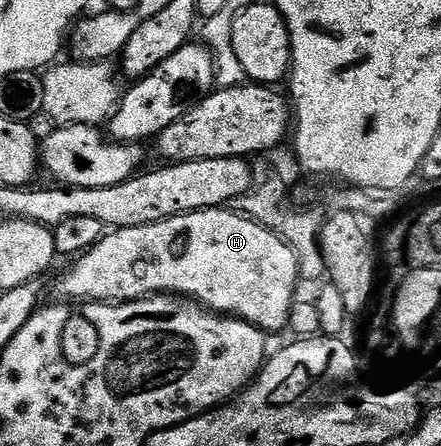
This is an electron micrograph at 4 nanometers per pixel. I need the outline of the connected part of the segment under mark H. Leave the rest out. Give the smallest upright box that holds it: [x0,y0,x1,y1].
[58,208,299,332]

